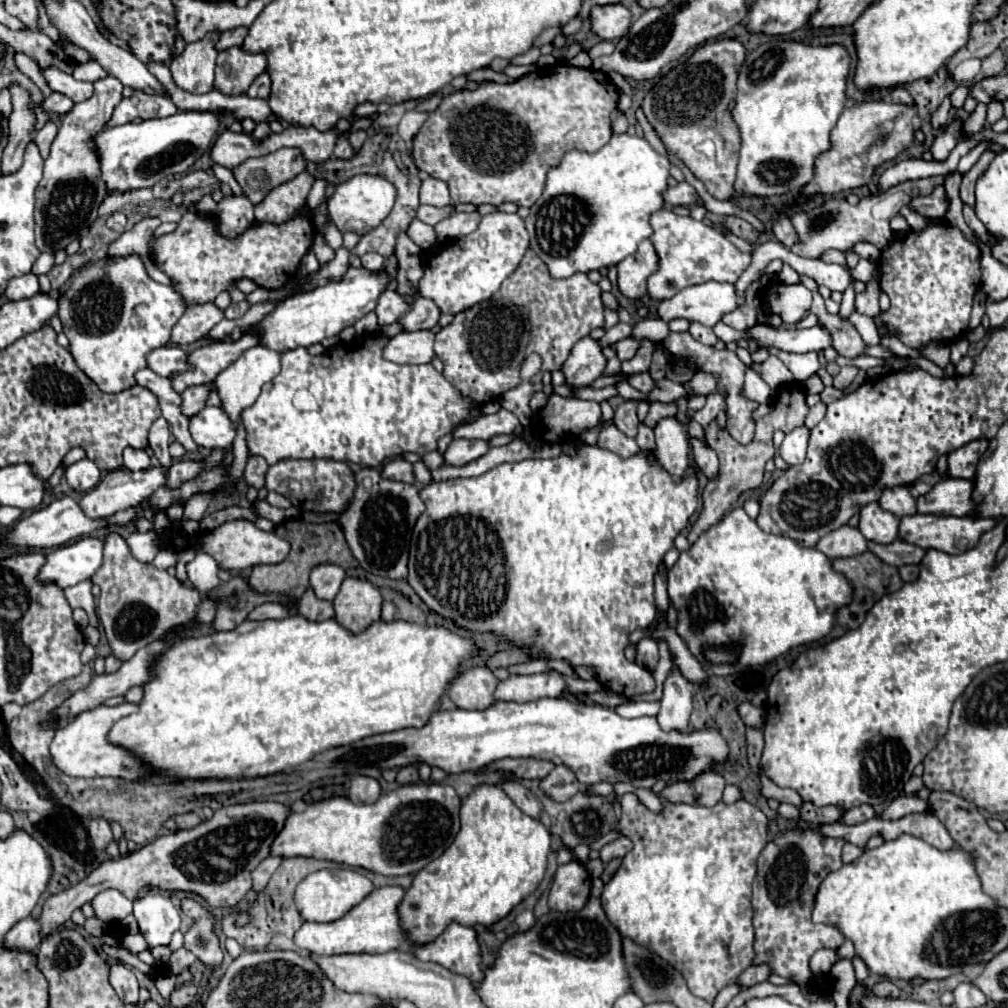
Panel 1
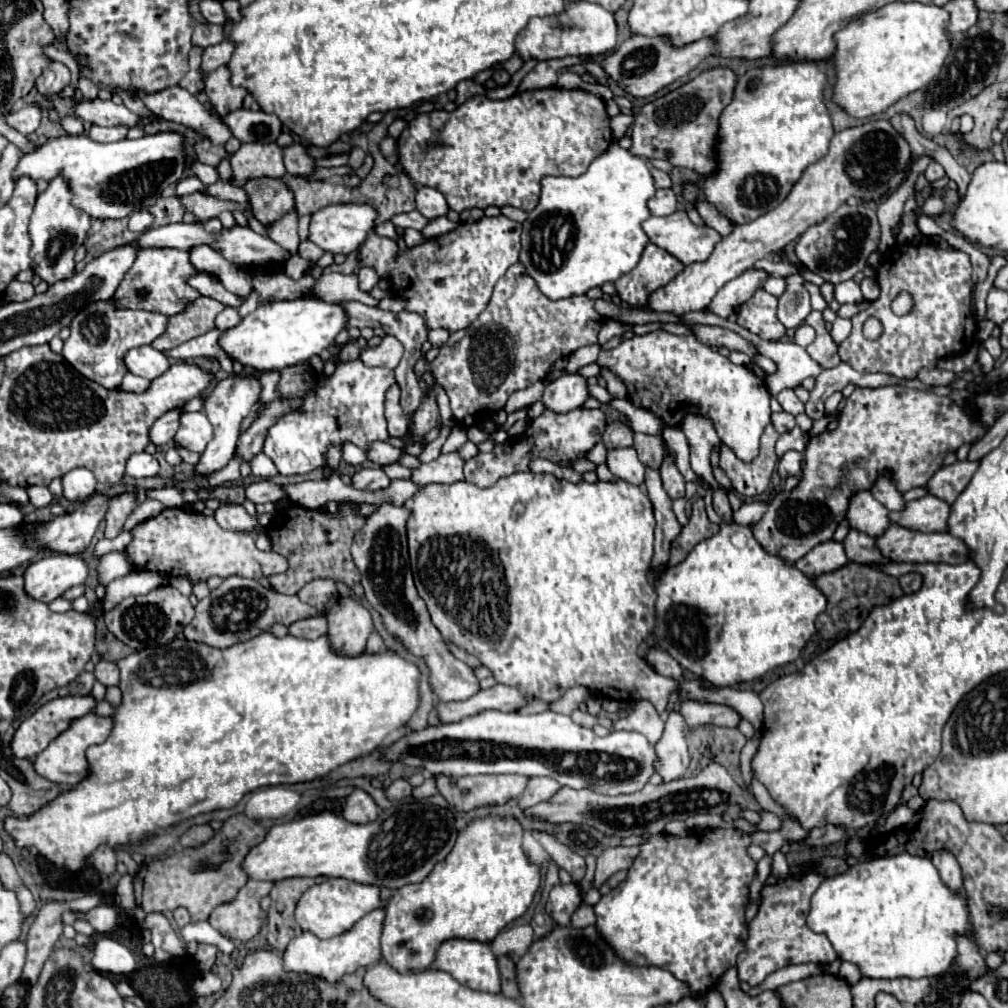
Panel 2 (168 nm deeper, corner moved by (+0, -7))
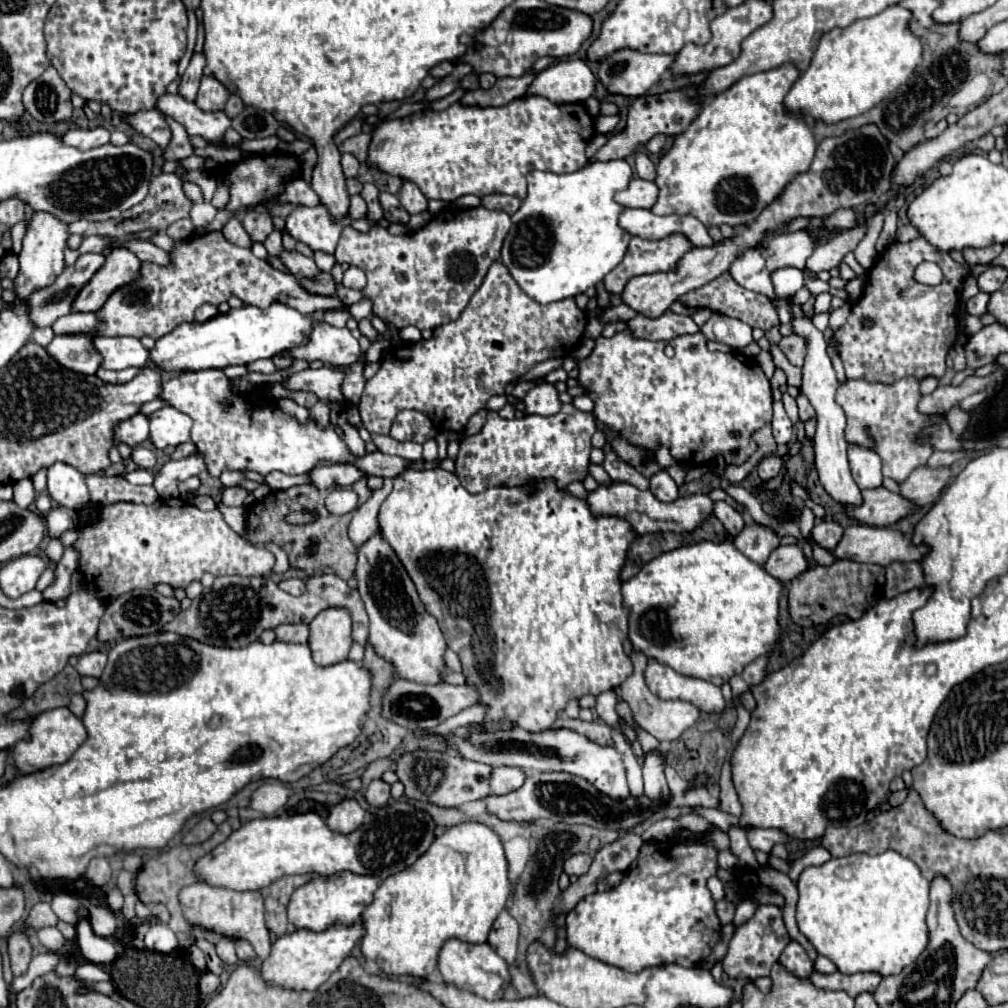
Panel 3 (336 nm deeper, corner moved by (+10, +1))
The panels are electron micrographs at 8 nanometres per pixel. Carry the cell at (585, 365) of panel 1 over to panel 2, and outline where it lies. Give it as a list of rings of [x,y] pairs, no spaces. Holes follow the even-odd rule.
[[[574,373],[574,375],[560,375],[556,381],[550,381],[544,389],[542,403],[550,411],[566,413],[582,407],[586,399],[588,399],[586,377]]]

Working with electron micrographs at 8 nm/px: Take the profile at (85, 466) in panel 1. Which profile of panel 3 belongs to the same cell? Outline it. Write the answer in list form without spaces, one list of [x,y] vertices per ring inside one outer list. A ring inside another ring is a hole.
[[[54,463],[48,467],[48,493],[58,505],[70,509],[80,509],[90,501],[82,473],[66,463]]]

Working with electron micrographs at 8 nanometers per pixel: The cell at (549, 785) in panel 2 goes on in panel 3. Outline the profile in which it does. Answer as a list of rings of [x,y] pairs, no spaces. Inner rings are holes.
[[[494,767],[490,775],[490,791],[494,795],[506,795],[524,783],[526,773],[518,767]]]

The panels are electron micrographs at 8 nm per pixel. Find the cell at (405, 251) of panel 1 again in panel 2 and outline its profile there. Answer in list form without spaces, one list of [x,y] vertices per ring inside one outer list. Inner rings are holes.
[[[392,221],[378,225],[378,227],[376,227],[376,233],[378,233],[380,237],[388,237],[388,239],[392,239],[392,241],[398,241],[398,239],[400,239],[398,229],[396,229],[396,225],[394,225]]]

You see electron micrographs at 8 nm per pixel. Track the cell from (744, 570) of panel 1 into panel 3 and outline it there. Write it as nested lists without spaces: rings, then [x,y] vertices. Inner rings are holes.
[[[728,537],[724,543],[696,543],[672,549],[650,563],[638,575],[622,585],[624,605],[630,609],[628,639],[634,651],[642,651],[648,659],[672,667],[676,673],[708,681],[722,687],[732,675],[744,671],[756,657],[768,653],[778,635],[778,599],[782,583],[772,579],[764,567],[744,557]]]

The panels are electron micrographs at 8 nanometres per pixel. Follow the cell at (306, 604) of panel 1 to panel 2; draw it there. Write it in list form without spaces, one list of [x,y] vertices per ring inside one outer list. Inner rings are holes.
[[[320,613],[320,615],[308,617],[308,619],[300,619],[300,621],[292,623],[288,627],[288,633],[304,637],[304,639],[316,639],[316,637],[328,633],[328,623],[326,623],[326,617]]]

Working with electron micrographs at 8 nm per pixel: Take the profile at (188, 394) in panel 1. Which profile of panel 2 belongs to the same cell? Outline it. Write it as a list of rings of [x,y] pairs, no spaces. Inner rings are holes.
[[[176,407],[176,409],[164,413],[164,415],[152,425],[152,429],[150,429],[150,441],[152,441],[154,445],[170,443],[170,441],[174,439],[174,435],[176,435],[178,427],[180,427],[180,417],[182,417],[182,413],[184,413],[184,411],[182,411],[180,407]]]

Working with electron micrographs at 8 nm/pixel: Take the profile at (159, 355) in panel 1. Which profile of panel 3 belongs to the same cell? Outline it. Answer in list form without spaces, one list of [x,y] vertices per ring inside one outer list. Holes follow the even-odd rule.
[[[94,337],[92,347],[102,355],[104,369],[146,367],[148,349],[136,337]]]

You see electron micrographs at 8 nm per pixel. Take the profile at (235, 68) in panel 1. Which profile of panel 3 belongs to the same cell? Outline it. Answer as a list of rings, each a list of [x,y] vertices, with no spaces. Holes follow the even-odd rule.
[[[212,75],[210,77],[202,77],[200,81],[200,91],[196,97],[196,105],[202,111],[222,111],[226,101],[228,101],[228,89],[216,81]]]

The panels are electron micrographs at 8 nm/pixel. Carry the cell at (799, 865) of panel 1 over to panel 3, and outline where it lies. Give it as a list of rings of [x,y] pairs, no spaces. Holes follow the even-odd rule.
[[[760,905],[750,921],[740,925],[728,945],[724,957],[724,971],[732,979],[756,979],[770,973],[770,967],[778,961],[780,953],[788,945],[788,931],[782,921],[782,911],[774,905]]]

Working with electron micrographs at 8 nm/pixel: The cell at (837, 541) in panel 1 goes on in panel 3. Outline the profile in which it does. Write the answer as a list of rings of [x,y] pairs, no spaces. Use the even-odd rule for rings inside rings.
[[[798,545],[776,547],[768,557],[768,561],[764,563],[764,571],[782,583],[792,581],[796,575],[804,573],[806,569],[808,569],[808,563]]]

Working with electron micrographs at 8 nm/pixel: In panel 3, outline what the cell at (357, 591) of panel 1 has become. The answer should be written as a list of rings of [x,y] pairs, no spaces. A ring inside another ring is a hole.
[[[324,609],[310,625],[308,645],[316,665],[334,665],[348,657],[352,619],[344,609]]]

